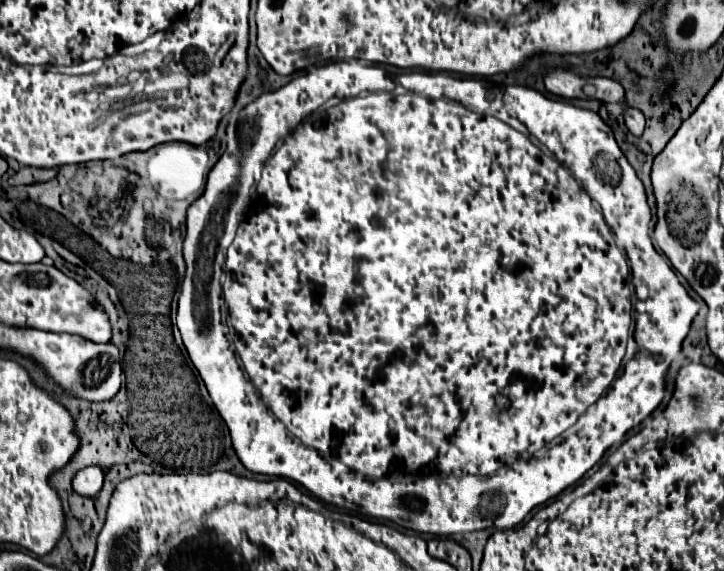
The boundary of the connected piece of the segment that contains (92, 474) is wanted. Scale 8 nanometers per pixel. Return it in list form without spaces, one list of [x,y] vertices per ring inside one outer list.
[[[92,465],[76,473],[76,477],[72,479],[72,489],[82,497],[96,497],[102,489],[102,483],[104,483],[104,471]]]

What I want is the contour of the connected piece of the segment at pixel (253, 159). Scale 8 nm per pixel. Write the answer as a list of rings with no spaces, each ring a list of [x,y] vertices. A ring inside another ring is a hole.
[[[350,59],[350,60],[347,60],[347,61],[326,61],[326,62],[324,62],[324,63],[322,63],[322,64],[320,64],[320,65],[314,65],[314,66],[312,66],[312,69],[310,69],[310,71],[308,71],[308,73],[304,73],[304,75],[300,75],[300,77],[296,77],[296,79],[292,79],[292,81],[290,81],[290,83],[288,83],[288,85],[284,85],[284,87],[280,87],[280,89],[276,89],[276,91],[270,91],[270,93],[262,93],[262,95],[260,95],[260,97],[258,97],[258,99],[256,99],[256,101],[252,101],[252,103],[248,103],[248,105],[246,105],[246,107],[244,107],[244,109],[242,109],[242,111],[240,111],[240,113],[234,113],[234,115],[232,115],[232,117],[230,117],[230,121],[228,121],[228,129],[226,129],[226,135],[228,135],[228,147],[226,147],[226,153],[224,153],[224,155],[222,155],[222,157],[220,157],[220,159],[218,159],[218,163],[216,163],[216,165],[214,165],[214,167],[212,167],[212,171],[210,171],[210,173],[208,173],[208,183],[206,183],[206,191],[204,191],[204,193],[202,193],[202,197],[198,197],[198,199],[196,199],[196,201],[194,201],[194,203],[192,203],[192,205],[190,205],[190,207],[188,207],[188,231],[186,231],[186,239],[184,239],[184,261],[186,261],[186,275],[184,275],[184,281],[182,281],[182,291],[180,291],[180,299],[178,299],[178,317],[176,317],[176,321],[178,321],[178,323],[176,323],[176,325],[178,325],[178,329],[180,329],[180,333],[182,333],[182,341],[184,341],[184,347],[186,347],[186,351],[188,351],[188,355],[190,355],[190,359],[192,359],[192,363],[194,363],[194,367],[196,367],[196,369],[198,369],[198,373],[200,373],[200,377],[202,377],[202,381],[204,381],[204,383],[206,383],[206,389],[208,389],[208,393],[210,393],[210,397],[212,397],[212,401],[214,401],[214,407],[216,407],[216,409],[218,409],[218,413],[220,413],[220,417],[222,417],[222,419],[224,419],[224,421],[226,421],[226,425],[228,425],[228,429],[230,429],[230,435],[232,435],[232,443],[234,443],[234,451],[236,451],[236,455],[238,455],[238,459],[240,459],[240,461],[242,461],[242,465],[244,465],[244,467],[246,467],[246,469],[248,469],[248,471],[252,471],[252,473],[262,473],[262,475],[274,475],[274,477],[288,477],[288,479],[290,479],[290,481],[296,481],[296,483],[302,483],[302,487],[306,487],[306,489],[308,489],[308,491],[310,491],[310,493],[314,493],[314,495],[316,495],[316,497],[318,497],[318,499],[322,499],[322,501],[326,501],[326,503],[332,503],[332,505],[336,505],[336,507],[342,507],[342,509],[348,509],[348,511],[358,511],[358,513],[362,513],[362,515],[366,515],[366,517],[374,517],[374,519],[388,519],[388,521],[394,521],[394,523],[396,523],[396,525],[400,525],[400,527],[406,527],[406,529],[412,529],[412,531],[418,531],[418,533],[432,533],[432,535],[454,535],[454,533],[472,533],[472,531],[484,531],[484,529],[492,529],[492,527],[496,527],[496,529],[510,529],[510,527],[516,527],[516,525],[518,525],[518,523],[522,523],[522,521],[524,521],[524,517],[526,517],[526,515],[528,515],[528,513],[530,513],[530,511],[532,511],[532,509],[534,509],[534,507],[536,507],[536,505],[542,505],[542,503],[546,503],[546,501],[548,501],[548,499],[552,499],[552,497],[556,497],[556,495],[560,495],[560,493],[562,493],[562,491],[564,491],[564,489],[568,489],[568,487],[570,487],[570,485],[574,485],[574,483],[576,483],[576,481],[580,481],[580,479],[582,479],[582,477],[584,477],[584,473],[586,473],[586,471],[590,471],[590,469],[592,469],[592,467],[594,467],[594,465],[596,465],[596,463],[598,463],[598,461],[600,461],[600,459],[602,459],[602,455],[604,455],[604,453],[606,453],[606,451],[592,451],[592,449],[588,449],[588,447],[612,447],[612,445],[618,445],[618,443],[622,443],[622,439],[624,439],[624,435],[626,435],[626,433],[628,433],[628,431],[630,431],[630,429],[632,429],[632,427],[636,427],[636,425],[640,425],[640,423],[642,423],[642,421],[644,421],[644,419],[646,419],[646,417],[648,417],[648,415],[650,415],[650,413],[652,413],[652,411],[654,411],[654,409],[656,409],[656,407],[658,407],[658,405],[660,405],[660,403],[662,403],[662,399],[664,399],[664,395],[666,395],[666,373],[668,373],[668,367],[670,367],[670,363],[672,363],[672,361],[674,361],[674,359],[676,359],[676,357],[678,357],[678,355],[680,355],[680,351],[682,351],[682,341],[684,341],[684,337],[686,337],[686,335],[688,335],[688,331],[690,331],[690,323],[692,323],[692,319],[694,319],[694,317],[696,317],[696,313],[698,313],[698,303],[696,303],[696,301],[694,301],[694,299],[692,299],[692,297],[690,297],[690,295],[688,295],[688,291],[686,291],[686,289],[684,289],[684,287],[682,287],[682,283],[680,283],[680,281],[678,281],[678,275],[676,275],[676,273],[674,273],[674,269],[672,269],[672,267],[670,267],[670,265],[668,265],[668,261],[666,261],[666,259],[664,259],[664,257],[662,257],[662,255],[660,255],[660,253],[656,253],[656,249],[654,249],[654,245],[652,245],[652,239],[650,239],[650,221],[652,221],[652,211],[650,211],[650,205],[648,205],[648,199],[646,199],[646,189],[644,189],[644,185],[642,185],[642,181],[640,181],[640,179],[638,179],[638,175],[636,175],[636,171],[634,171],[634,169],[632,169],[632,166],[631,166],[631,165],[630,165],[630,163],[629,163],[629,162],[628,162],[628,160],[627,160],[627,158],[626,158],[626,157],[624,157],[624,153],[623,153],[623,152],[622,152],[622,151],[620,151],[620,147],[618,147],[618,145],[616,145],[616,139],[614,139],[614,133],[612,133],[612,129],[610,129],[610,127],[608,127],[608,125],[606,125],[606,123],[604,123],[604,121],[602,121],[602,117],[600,117],[600,115],[598,115],[598,113],[594,113],[594,111],[588,111],[588,109],[580,109],[580,107],[574,107],[574,105],[570,105],[570,103],[566,103],[566,101],[554,101],[554,99],[546,99],[546,97],[544,97],[544,95],[542,95],[542,93],[540,93],[540,91],[534,91],[534,89],[530,89],[530,87],[524,87],[524,85],[502,85],[502,83],[492,83],[492,82],[491,82],[491,81],[487,81],[487,80],[484,80],[484,79],[480,79],[480,78],[478,78],[478,79],[476,79],[476,78],[472,78],[472,77],[462,77],[462,78],[456,78],[456,77],[452,77],[452,75],[448,75],[448,73],[442,73],[442,71],[430,71],[430,73],[428,73],[428,71],[420,71],[420,70],[413,70],[413,71],[412,71],[412,72],[405,72],[405,73],[400,73],[400,74],[397,74],[397,75],[396,75],[396,76],[395,76],[395,75],[390,75],[390,73],[389,73],[389,72],[387,72],[387,71],[386,71],[386,69],[385,69],[385,68],[384,68],[384,67],[383,67],[383,66],[381,66],[381,65],[376,65],[376,64],[362,64],[362,60],[361,60],[361,59]],[[432,93],[440,93],[440,97],[446,97],[446,99],[448,99],[448,101],[444,101],[444,99],[432,99]],[[330,97],[342,97],[342,101],[340,101],[340,103],[338,103],[338,105],[334,105],[334,107],[330,107],[330,109],[326,109],[326,111],[324,111],[324,109],[322,109],[322,105],[324,105],[324,103],[326,103],[326,101],[328,101],[328,99],[330,99]],[[534,135],[536,135],[536,137],[538,137],[538,139],[540,139],[540,141],[539,141],[539,142],[540,142],[540,144],[542,144],[542,145],[544,145],[544,147],[546,147],[546,149],[548,149],[548,151],[542,151],[542,149],[540,149],[540,147],[538,147],[538,145],[534,145],[534,143],[532,143],[532,141],[530,141],[530,139],[531,139],[531,140],[532,140],[532,139],[534,139],[534,137],[535,137],[535,136],[534,136]],[[602,151],[604,151],[604,153],[606,153],[606,157],[608,157],[608,159],[612,159],[612,161],[608,161],[608,165],[602,165]],[[588,193],[590,193],[590,197],[592,197],[592,199],[594,199],[594,201],[598,201],[598,205],[600,205],[600,207],[602,207],[602,213],[604,213],[604,215],[606,215],[606,221],[608,221],[608,225],[610,225],[610,227],[612,227],[612,229],[620,229],[620,237],[618,237],[618,239],[620,239],[620,241],[622,241],[622,243],[624,243],[624,249],[626,249],[626,257],[627,257],[627,262],[628,262],[628,265],[626,265],[626,261],[624,261],[624,253],[622,253],[622,251],[620,251],[620,249],[618,249],[618,247],[616,247],[616,243],[614,243],[614,237],[613,237],[613,235],[612,235],[612,231],[610,231],[610,229],[608,229],[608,225],[606,225],[606,221],[604,221],[604,217],[602,217],[602,213],[600,213],[600,211],[598,211],[598,209],[596,209],[596,207],[594,207],[594,203],[592,203],[592,199],[590,199],[590,197],[588,197]],[[628,266],[629,266],[629,268],[630,268],[630,277],[631,277],[631,283],[632,283],[632,284],[633,284],[633,286],[634,286],[634,290],[635,290],[635,293],[636,293],[636,297],[638,297],[638,301],[636,301],[636,329],[634,329],[634,339],[636,339],[636,343],[638,343],[638,345],[640,345],[640,347],[642,347],[642,349],[646,349],[646,351],[648,351],[648,353],[650,353],[650,355],[648,355],[648,357],[634,357],[634,359],[632,359],[632,361],[630,361],[630,363],[634,363],[634,361],[636,361],[636,363],[640,363],[640,365],[626,365],[626,367],[624,367],[624,371],[622,371],[622,375],[618,375],[618,377],[616,377],[616,373],[618,373],[618,367],[620,367],[620,361],[622,361],[622,357],[624,357],[624,353],[626,353],[626,341],[628,341],[628,329],[630,329],[630,309],[632,309],[632,305],[630,305],[630,281],[628,281]],[[224,301],[226,301],[226,307],[228,307],[228,327],[230,327],[230,335],[232,335],[232,341],[234,341],[234,345],[236,345],[236,351],[238,351],[238,355],[240,355],[240,359],[242,359],[242,365],[244,365],[244,371],[246,371],[246,373],[248,373],[248,377],[250,377],[250,381],[252,381],[252,383],[254,383],[254,385],[256,385],[256,387],[254,387],[254,385],[252,385],[252,383],[250,383],[250,381],[248,381],[248,377],[246,377],[246,375],[244,375],[244,371],[242,371],[242,369],[240,369],[240,365],[238,365],[238,361],[236,361],[236,351],[234,351],[234,349],[232,349],[232,345],[230,345],[230,341],[228,341],[228,339],[226,339],[226,327],[224,327],[224,323],[222,323],[222,309],[224,309]],[[562,433],[566,433],[566,435],[564,435],[564,439],[566,439],[566,441],[562,441],[562,443],[560,443],[560,445],[550,445],[550,443],[552,443],[552,441],[554,441],[554,439],[556,439],[556,437],[560,437],[560,435],[562,435]],[[330,461],[340,461],[340,463],[342,463],[342,465],[346,465],[346,467],[348,467],[348,469],[344,469],[344,467],[340,467],[340,469],[334,469],[334,467],[332,467],[332,463],[330,463]]]

